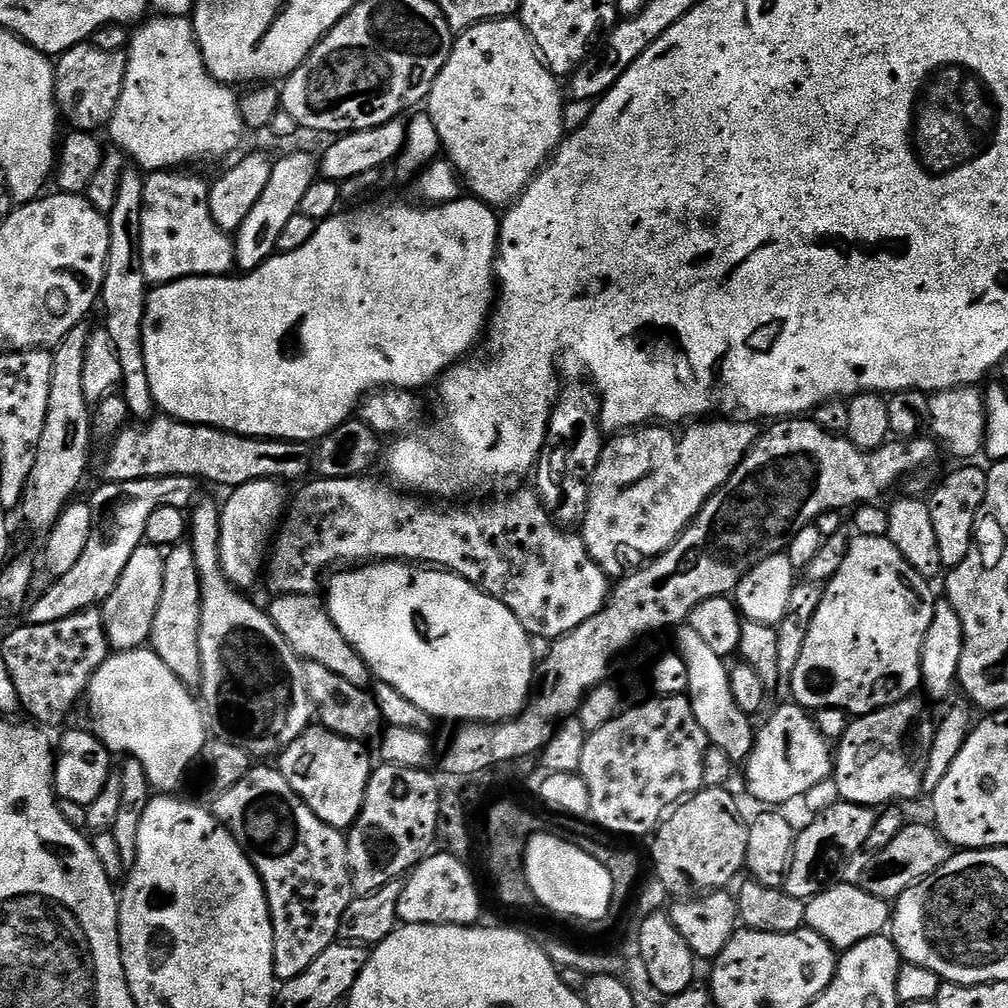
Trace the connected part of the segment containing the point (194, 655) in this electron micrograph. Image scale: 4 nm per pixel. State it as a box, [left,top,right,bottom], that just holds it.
[150,542,201,682]

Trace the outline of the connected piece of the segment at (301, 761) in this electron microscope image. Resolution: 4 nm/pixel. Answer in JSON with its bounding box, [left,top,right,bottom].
[278,726,374,830]

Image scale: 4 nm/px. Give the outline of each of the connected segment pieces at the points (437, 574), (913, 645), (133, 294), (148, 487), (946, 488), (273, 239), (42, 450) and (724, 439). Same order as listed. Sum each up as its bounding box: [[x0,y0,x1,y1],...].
[[326,562,538,722],[792,535,938,717],[102,170,157,422],[27,476,194,623],[926,468,988,570],[235,152,318,273],[20,323,93,536],[586,419,758,558]]

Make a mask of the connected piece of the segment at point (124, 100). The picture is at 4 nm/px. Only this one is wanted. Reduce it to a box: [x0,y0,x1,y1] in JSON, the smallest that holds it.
[106,15,246,174]

